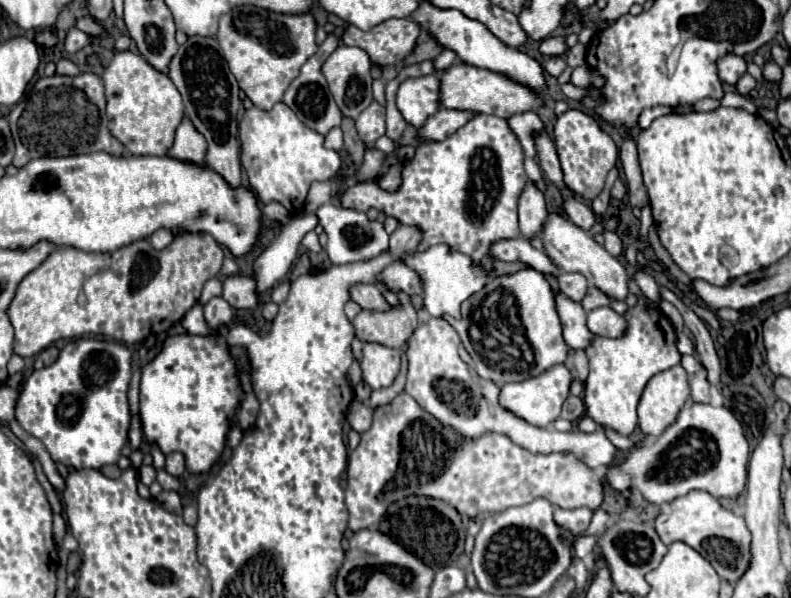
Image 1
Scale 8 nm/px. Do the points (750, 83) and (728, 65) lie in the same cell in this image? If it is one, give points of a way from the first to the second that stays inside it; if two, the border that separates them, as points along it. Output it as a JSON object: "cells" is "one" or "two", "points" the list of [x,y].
{"cells":"two","points":[[733,89],[735,87],[735,84],[737,84],[737,82],[741,79],[741,76],[744,76],[747,73]]}

